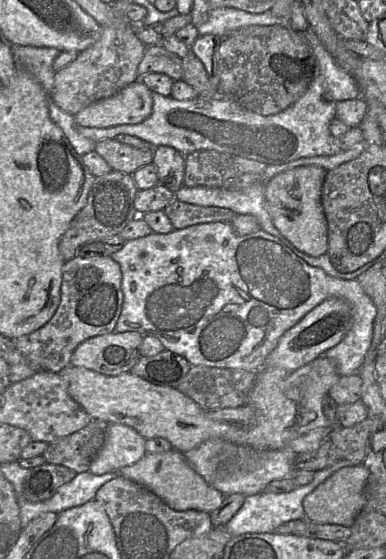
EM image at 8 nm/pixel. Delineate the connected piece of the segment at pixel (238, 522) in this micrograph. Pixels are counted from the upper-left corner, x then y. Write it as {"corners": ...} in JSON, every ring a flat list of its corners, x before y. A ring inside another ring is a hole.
{"corners":[[342,459,327,468,314,472,313,479,310,483,304,486,298,486,290,492,272,493,266,490,256,495,246,497,239,511,224,527,232,537,236,537,251,533,273,533,284,523,293,520,304,520,304,498,339,469,354,465,355,463,353,463,353,461]]}

